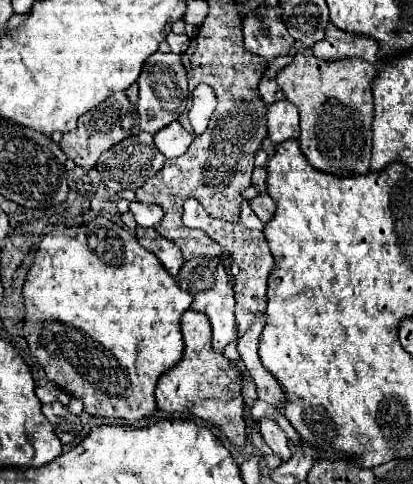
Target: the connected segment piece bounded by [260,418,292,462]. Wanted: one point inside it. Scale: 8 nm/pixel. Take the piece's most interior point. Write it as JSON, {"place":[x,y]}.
{"place":[274,435]}

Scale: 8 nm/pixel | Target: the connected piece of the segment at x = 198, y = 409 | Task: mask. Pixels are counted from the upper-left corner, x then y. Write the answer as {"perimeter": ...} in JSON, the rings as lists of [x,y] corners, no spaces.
{"perimeter":[[[186,310],[180,320],[184,336],[184,356],[182,360],[166,370],[156,386],[156,404],[164,412],[190,412],[198,418],[224,430],[228,440],[242,448],[246,444],[246,424],[244,424],[244,398],[242,398],[242,376],[240,370],[224,354],[212,350],[212,330],[208,316],[204,312]]]}

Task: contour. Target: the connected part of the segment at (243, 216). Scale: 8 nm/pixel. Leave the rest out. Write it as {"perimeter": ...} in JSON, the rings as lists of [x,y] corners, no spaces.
{"perimeter":[[[242,202],[242,206],[240,206],[240,224],[250,228],[250,230],[262,230],[264,228],[264,224],[258,220],[258,216],[250,210],[248,202]]]}

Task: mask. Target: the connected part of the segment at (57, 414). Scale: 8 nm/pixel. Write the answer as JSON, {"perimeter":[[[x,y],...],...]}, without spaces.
{"perimeter":[[[52,402],[52,404],[42,404],[42,414],[50,420],[50,424],[54,426],[56,436],[60,438],[62,444],[70,444],[78,438],[78,434],[82,432],[82,422],[78,416],[74,416],[68,406],[60,404],[60,402]]]}

